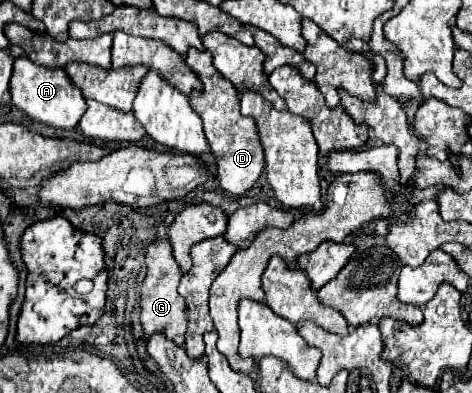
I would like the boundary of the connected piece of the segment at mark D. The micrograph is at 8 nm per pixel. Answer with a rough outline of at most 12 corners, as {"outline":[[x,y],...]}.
{"outline":[[211,53],[185,61],[203,89],[189,99],[217,157],[219,185],[243,195],[265,167],[255,121]]}

